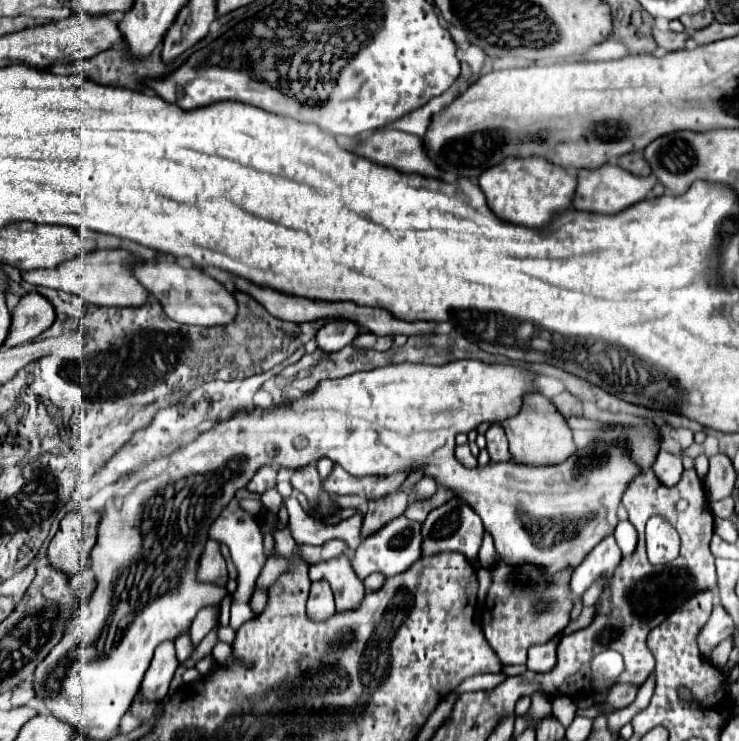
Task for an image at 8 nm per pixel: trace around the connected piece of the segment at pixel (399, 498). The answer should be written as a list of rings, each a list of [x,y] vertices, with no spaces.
[[[396,489],[394,493],[388,493],[382,499],[370,501],[368,511],[364,513],[364,521],[362,521],[362,537],[376,533],[380,527],[384,527],[392,519],[400,517],[404,513],[406,505],[408,505],[408,497],[406,497],[404,489]]]

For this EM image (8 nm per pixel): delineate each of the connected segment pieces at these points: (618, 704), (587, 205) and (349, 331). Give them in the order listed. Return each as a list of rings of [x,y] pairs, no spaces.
[[[617,683],[610,690],[606,701],[611,705],[614,705],[616,709],[622,709],[626,705],[630,705],[636,698],[638,687],[630,683]]]
[[[606,163],[600,169],[582,169],[578,171],[578,187],[576,187],[576,197],[574,197],[574,209],[580,211],[590,211],[590,213],[620,213],[622,209],[646,199],[656,185],[656,177],[638,177],[632,175],[630,171],[624,171],[618,165]]]
[[[332,321],[332,323],[326,323],[316,333],[316,343],[318,343],[318,349],[334,353],[334,351],[340,351],[342,347],[350,345],[356,335],[358,335],[356,323],[352,323],[352,321]]]

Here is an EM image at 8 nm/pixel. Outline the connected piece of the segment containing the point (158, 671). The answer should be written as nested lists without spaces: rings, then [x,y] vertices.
[[[164,641],[154,651],[154,659],[142,679],[138,695],[144,701],[156,701],[156,703],[162,701],[164,695],[168,693],[176,667],[178,667],[178,661],[176,661],[176,653],[174,653],[174,643]]]

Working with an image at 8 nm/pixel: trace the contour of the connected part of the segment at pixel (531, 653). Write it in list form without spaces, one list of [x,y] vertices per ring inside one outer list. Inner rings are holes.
[[[552,637],[548,643],[532,645],[528,649],[528,663],[526,667],[534,673],[550,673],[556,667],[556,647],[560,639]]]

